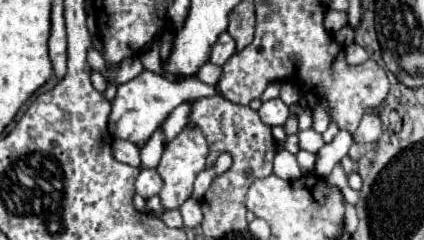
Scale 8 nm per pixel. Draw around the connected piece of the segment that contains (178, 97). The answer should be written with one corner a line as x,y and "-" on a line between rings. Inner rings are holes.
142,70
136,78
132,78
130,82
124,82
118,86
116,98
112,100
112,112
110,112
110,120
108,120
108,130
114,138
122,138
122,140
130,140
136,146
142,146
150,134
164,124
164,120
170,116
170,112
186,102
186,100
198,100
204,96
212,96
216,94
216,86
208,86
200,80
182,80
182,82
172,82
168,78
164,78
162,74
150,72
150,70

